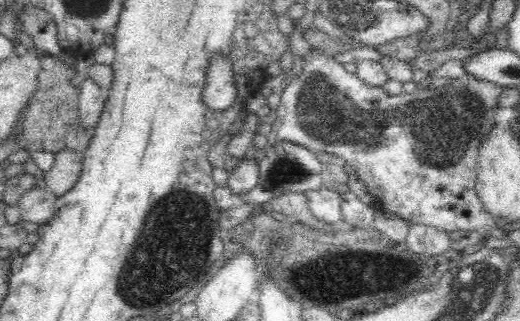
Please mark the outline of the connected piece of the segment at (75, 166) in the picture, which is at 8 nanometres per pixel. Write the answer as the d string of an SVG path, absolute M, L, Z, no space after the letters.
M72 149L54 153L52 169L44 172L46 189L52 196L60 197L74 187L81 174L83 156Z

